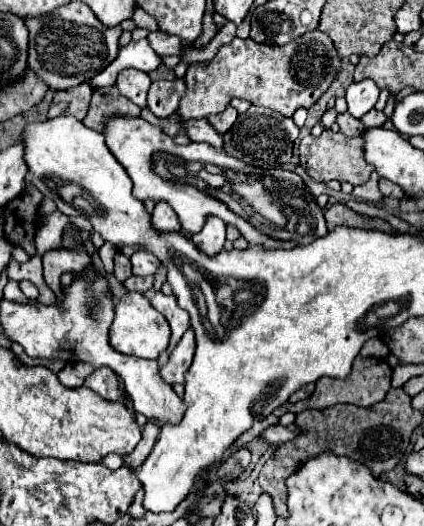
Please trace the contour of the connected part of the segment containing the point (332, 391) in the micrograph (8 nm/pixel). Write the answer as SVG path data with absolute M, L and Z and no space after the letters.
M357 357L349 377L345 377L345 379L321 377L321 379L317 381L315 393L313 393L311 397L307 397L305 401L299 401L299 403L295 403L295 405L283 403L279 409L273 411L273 415L281 417L281 415L287 413L287 411L301 413L301 411L307 411L307 409L319 409L319 411L321 411L321 409L333 407L333 405L337 405L337 403L349 403L349 405L357 405L357 407L371 407L371 405L375 405L375 403L379 403L379 401L385 399L385 393L389 391L389 387L391 387L391 367L387 365L387 361L375 359L375 357L369 357L369 359Z

